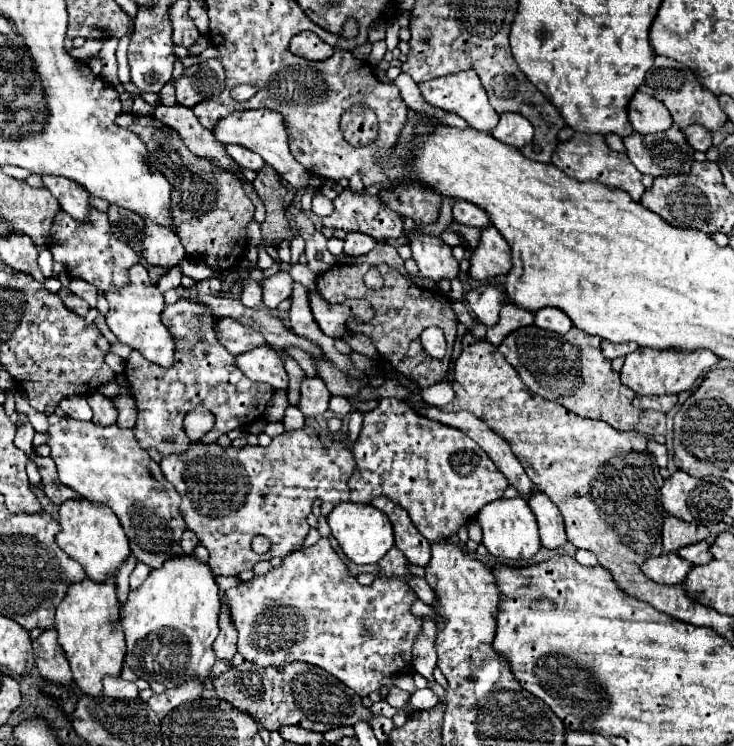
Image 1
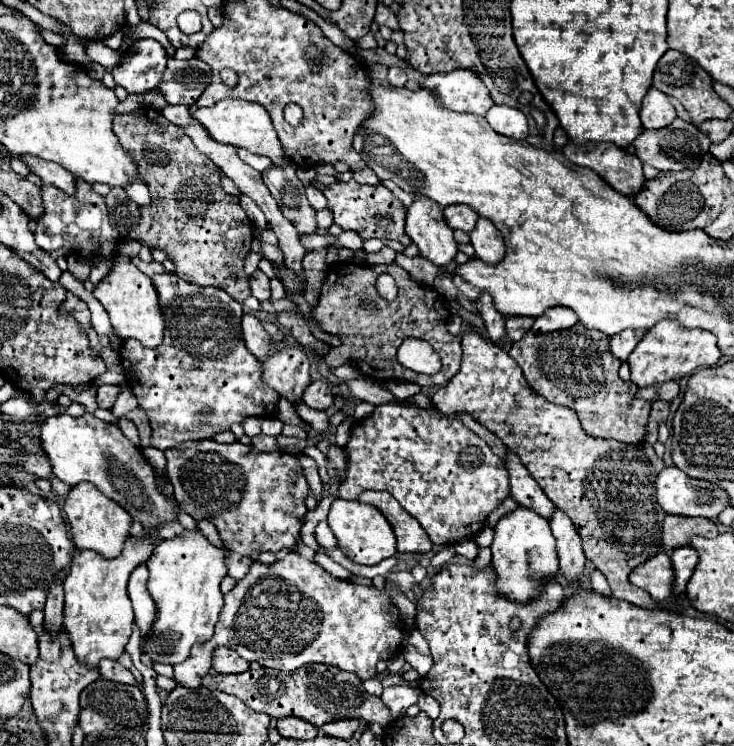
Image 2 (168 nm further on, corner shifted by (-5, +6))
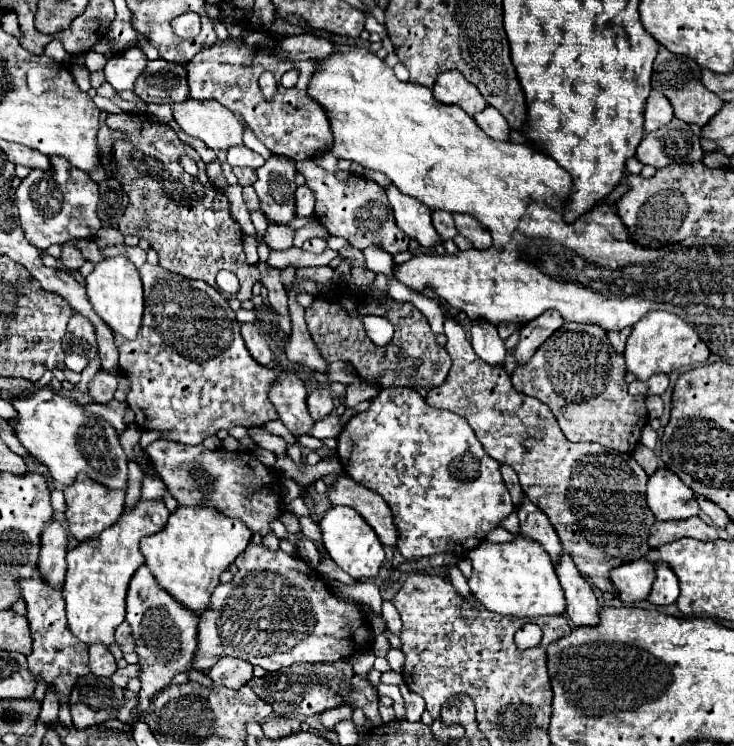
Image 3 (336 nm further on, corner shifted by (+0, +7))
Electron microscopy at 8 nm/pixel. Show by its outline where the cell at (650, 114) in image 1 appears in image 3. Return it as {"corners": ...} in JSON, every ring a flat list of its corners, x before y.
{"corners":[[652,90,650,98,648,98,648,104,646,104,644,118,646,118,646,122,644,122,646,132,654,132,654,130,662,128,664,124,668,124,674,118,674,110,672,110,668,98,662,96,660,92]]}

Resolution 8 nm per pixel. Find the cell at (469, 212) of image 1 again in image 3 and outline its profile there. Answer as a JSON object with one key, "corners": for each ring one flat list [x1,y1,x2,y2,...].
{"corners":[[434,210,432,212,432,224,434,224,434,228,442,240,452,240,458,234,452,214,446,210]]}

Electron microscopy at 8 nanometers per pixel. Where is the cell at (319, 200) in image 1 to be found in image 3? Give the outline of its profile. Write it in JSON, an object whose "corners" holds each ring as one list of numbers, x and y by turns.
{"corners":[[304,186,296,188,296,218,312,216,312,210,314,210,314,194]]}

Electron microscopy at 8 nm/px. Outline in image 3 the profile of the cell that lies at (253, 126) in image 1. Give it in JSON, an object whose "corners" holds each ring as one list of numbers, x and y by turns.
{"corners":[[188,98,182,104,172,104,172,116,186,134,200,138,212,148,222,164,226,150,242,144,242,122,218,102]]}

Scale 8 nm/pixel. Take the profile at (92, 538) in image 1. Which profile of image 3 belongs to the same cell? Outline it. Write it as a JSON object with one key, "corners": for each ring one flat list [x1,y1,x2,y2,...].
{"corners":[[80,474,76,478,76,482,64,490,64,496,66,496,66,506,68,506,68,510,66,510,68,530,72,532,72,536,78,542,82,542,90,536,98,536,102,530,110,528,124,512,124,492,104,488,102,484,96,484,92,478,88,478,84,474]]}

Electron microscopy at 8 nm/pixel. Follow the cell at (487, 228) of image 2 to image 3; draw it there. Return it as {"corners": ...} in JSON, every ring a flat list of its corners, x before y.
{"corners":[[454,214,454,222,456,222,458,232,462,236,466,236,474,244,474,248,478,248,478,250,490,248,492,236,476,218,472,218,468,214]]}

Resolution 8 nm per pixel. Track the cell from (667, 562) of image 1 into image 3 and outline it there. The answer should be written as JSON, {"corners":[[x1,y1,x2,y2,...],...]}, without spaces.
{"corners":[[644,558,622,564,610,572,610,580,618,592,618,598,624,604,644,600,652,590,654,576,656,576,654,566]]}

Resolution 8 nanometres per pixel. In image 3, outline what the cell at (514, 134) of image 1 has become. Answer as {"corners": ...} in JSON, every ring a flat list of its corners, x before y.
{"corners":[[486,106,480,114,474,116,474,122,494,140,508,140,510,138,510,128,508,128,508,122,504,120,504,116,492,108,492,106]]}

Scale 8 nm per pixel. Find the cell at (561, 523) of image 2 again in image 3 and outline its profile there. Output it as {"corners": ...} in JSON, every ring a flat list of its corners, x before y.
{"corners":[[564,552,556,564,556,574,560,578,566,596,566,616,572,626,596,626,600,616,600,604,592,592,592,586,580,576,572,558]]}

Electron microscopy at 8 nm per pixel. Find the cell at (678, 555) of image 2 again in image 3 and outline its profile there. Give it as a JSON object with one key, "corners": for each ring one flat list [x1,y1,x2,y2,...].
{"corners":[[660,564,656,568,656,580,652,584,648,602,654,606,668,606,674,604,676,598,678,598,678,580,666,564]]}

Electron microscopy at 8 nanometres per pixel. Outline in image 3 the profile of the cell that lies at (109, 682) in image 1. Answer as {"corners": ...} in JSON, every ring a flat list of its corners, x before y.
{"corners":[[104,644,90,646,90,670,96,676,112,676,116,672,116,660]]}

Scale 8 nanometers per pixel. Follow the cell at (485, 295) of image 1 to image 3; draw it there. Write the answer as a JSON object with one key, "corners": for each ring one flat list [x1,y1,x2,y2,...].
{"corners":[[484,320,474,322,472,330,470,330,470,342,472,342,472,348,476,350,476,354,484,362,504,368,506,346,504,346,504,340,498,336,498,330,494,324,484,322]]}

